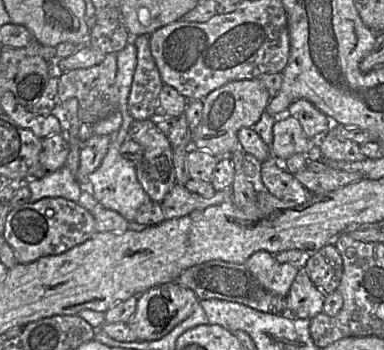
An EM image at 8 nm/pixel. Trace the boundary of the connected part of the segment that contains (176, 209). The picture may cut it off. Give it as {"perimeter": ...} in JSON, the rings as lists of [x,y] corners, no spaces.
{"perimeter":[[[176,183],[165,196],[161,205],[165,219],[170,220],[188,215],[194,210],[221,204],[231,198],[231,189],[216,191],[212,198],[204,198]]]}

